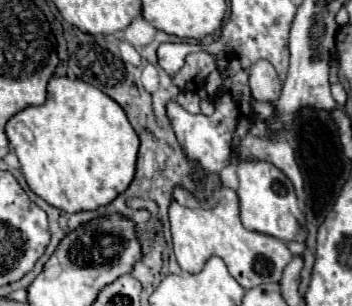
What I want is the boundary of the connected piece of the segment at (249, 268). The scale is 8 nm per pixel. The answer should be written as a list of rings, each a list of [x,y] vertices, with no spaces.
[[[183,186],[173,190],[171,206],[169,206],[169,222],[171,222],[171,236],[173,236],[173,252],[175,258],[185,272],[199,272],[207,258],[219,256],[227,264],[231,276],[243,286],[253,288],[265,282],[277,282],[285,264],[291,260],[291,252],[287,250],[285,242],[277,240],[275,236],[261,234],[255,230],[247,230],[239,220],[239,200],[235,190],[227,186],[217,186],[211,198],[199,200],[193,192]]]

